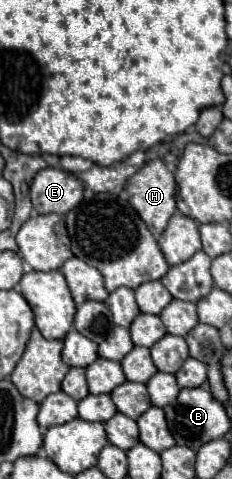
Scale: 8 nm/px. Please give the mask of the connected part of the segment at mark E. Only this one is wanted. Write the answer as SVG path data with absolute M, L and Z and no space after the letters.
M45 167L31 183L31 203L39 213L65 215L83 199L81 181L63 169Z

